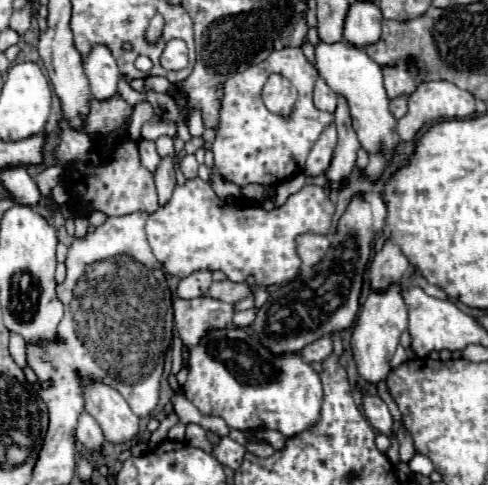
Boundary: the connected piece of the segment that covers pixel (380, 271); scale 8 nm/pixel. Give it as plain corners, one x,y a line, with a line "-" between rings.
388,238
384,242
382,250
376,252
376,256
370,264
370,288
386,290
390,286
390,282
396,282
408,270
410,270
408,258
402,254
400,246

